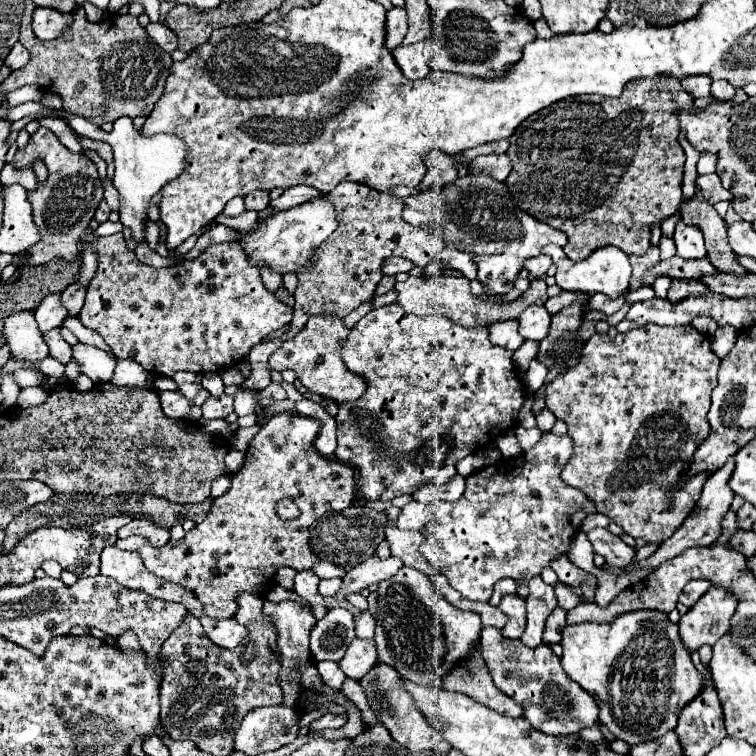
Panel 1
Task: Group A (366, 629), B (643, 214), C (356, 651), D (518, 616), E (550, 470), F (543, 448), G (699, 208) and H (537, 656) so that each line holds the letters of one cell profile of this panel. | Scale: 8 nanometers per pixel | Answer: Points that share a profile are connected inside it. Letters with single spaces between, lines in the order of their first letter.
A
B
C
D
E F
G
H

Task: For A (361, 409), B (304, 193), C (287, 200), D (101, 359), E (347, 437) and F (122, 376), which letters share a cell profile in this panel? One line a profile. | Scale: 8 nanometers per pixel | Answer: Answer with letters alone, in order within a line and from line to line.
A E
B C
D
F

